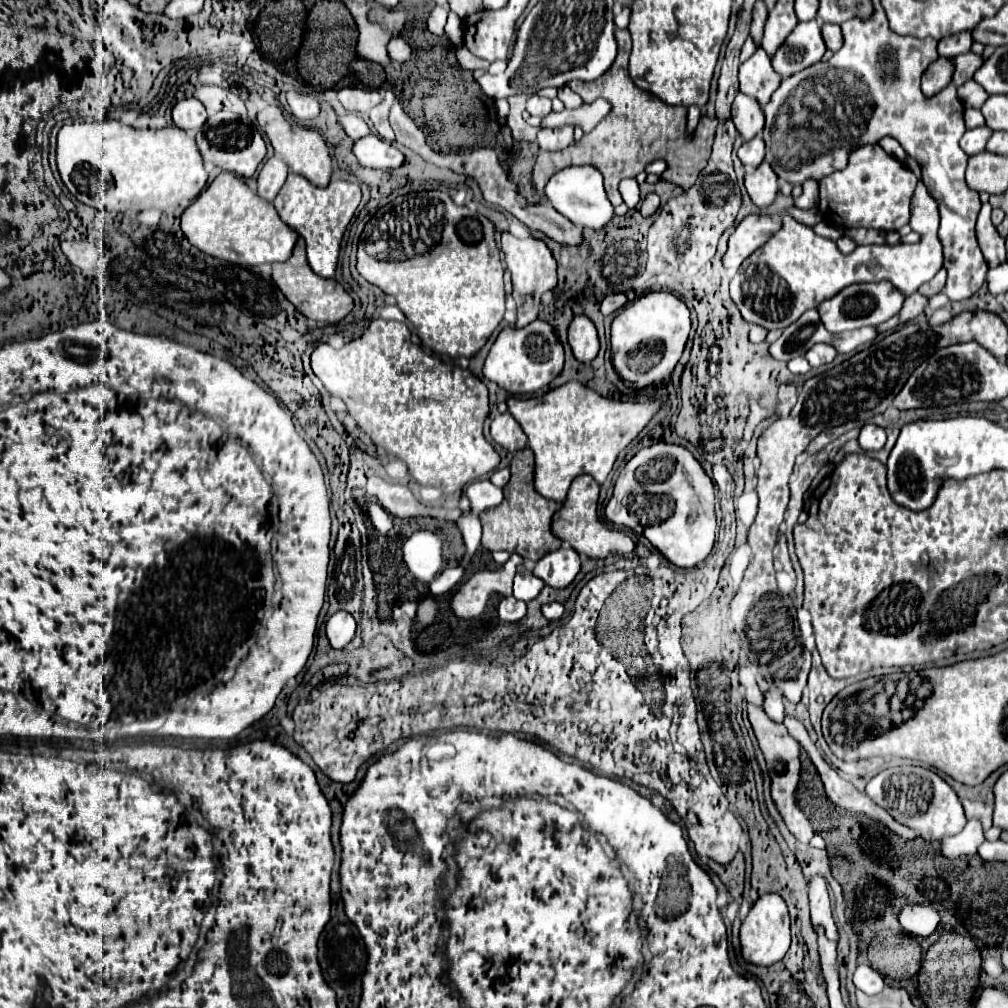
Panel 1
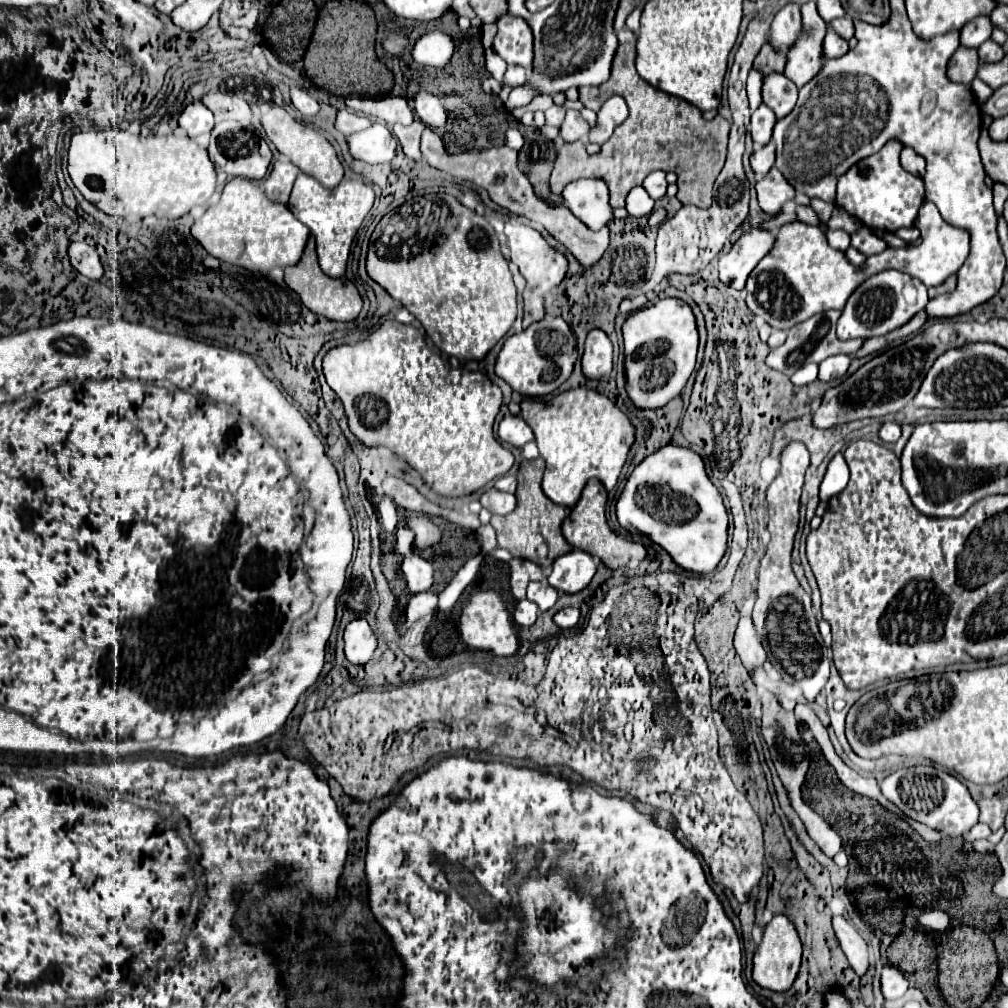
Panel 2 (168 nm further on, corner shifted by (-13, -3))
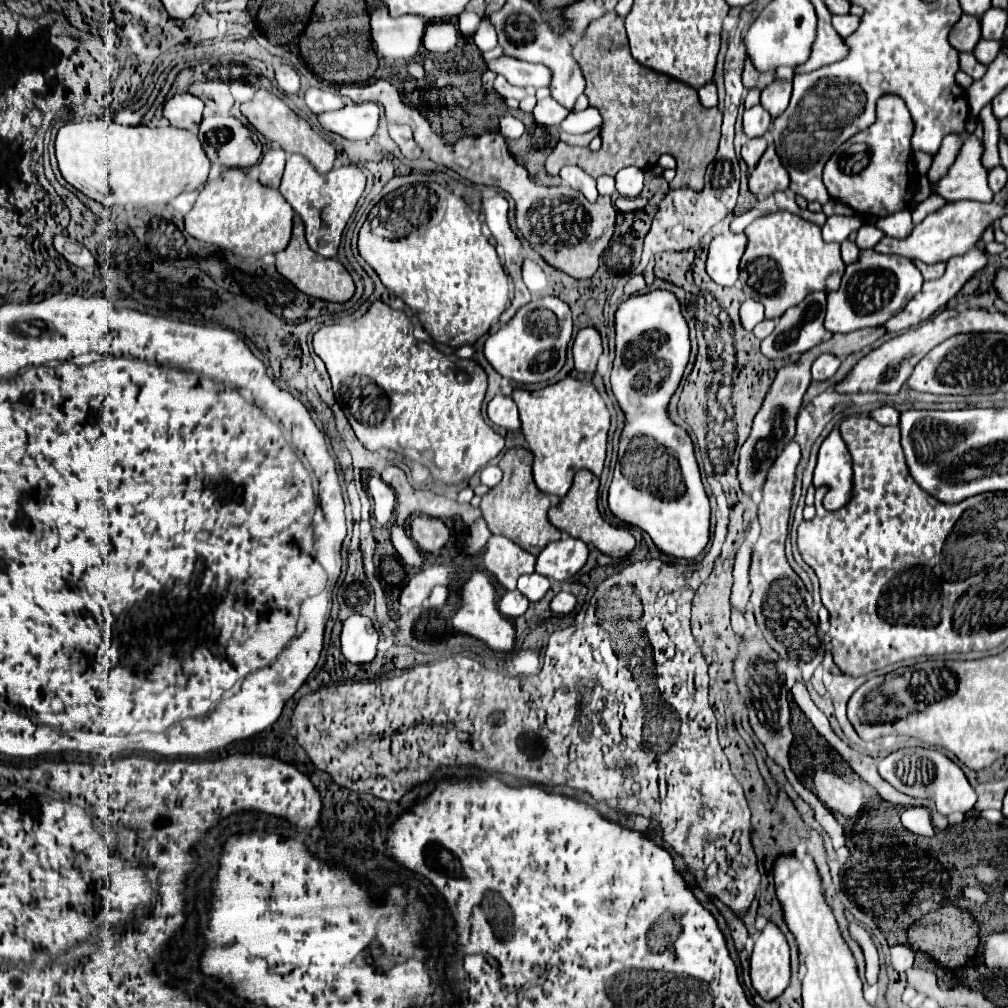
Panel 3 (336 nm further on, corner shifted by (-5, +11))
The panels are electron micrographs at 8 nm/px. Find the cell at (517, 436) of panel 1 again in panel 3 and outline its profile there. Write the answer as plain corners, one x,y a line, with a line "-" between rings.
497,394
489,404
487,404
487,414
489,420
505,430
519,430
519,412
515,402
509,396

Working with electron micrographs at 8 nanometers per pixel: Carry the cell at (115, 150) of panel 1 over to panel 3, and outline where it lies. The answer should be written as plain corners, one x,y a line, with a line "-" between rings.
85,120
77,124
65,124
55,138
55,156
61,176
85,196
101,202
105,208
125,204
167,204
189,188
197,190
209,176
209,158
199,144
198,128
177,130
173,126
149,128
145,126
145,138
139,138
139,126
119,126
113,120

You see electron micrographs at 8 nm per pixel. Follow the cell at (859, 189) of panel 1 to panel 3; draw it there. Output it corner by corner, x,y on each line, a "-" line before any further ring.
885,94
877,100
875,122
843,142
827,160
823,170
823,182
833,200
839,200
859,214
889,216
911,206
917,190
917,172
911,162
911,114
897,94

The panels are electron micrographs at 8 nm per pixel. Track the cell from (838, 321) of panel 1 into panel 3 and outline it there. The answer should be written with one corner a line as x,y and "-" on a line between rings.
861,250
857,262
845,268
839,290
827,294
825,328
833,334
849,334
853,330
881,326
907,306
907,302
921,290
921,284
923,276
909,258

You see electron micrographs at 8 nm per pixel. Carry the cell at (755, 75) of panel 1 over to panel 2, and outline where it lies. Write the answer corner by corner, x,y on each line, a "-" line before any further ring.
771,72
763,78
761,96
763,104
767,104
777,114
777,118
783,118
797,102
797,86
785,74

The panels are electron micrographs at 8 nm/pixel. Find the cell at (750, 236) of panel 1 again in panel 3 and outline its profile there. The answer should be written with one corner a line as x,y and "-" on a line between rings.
723,234
711,242
707,274
721,286
733,286
739,276
739,260
745,248
745,234

